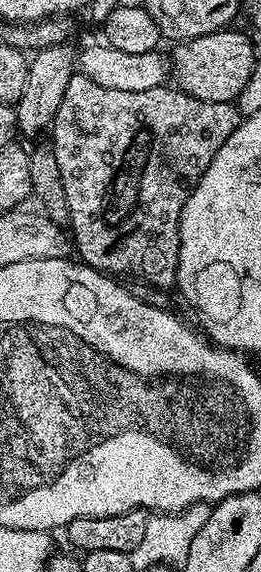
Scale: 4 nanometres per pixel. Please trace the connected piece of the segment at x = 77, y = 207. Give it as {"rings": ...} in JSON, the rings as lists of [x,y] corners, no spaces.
{"rings":[[[79,72],[74,73],[67,84],[67,92],[63,92],[63,104],[59,104],[59,112],[55,112],[55,120],[51,127],[51,143],[54,148],[56,163],[59,164],[60,175],[63,178],[63,189],[67,196],[67,208],[69,209],[69,223],[73,228],[71,232],[72,245],[75,247],[76,253],[79,255],[80,261],[91,269],[110,276],[121,276],[117,274],[134,274],[138,283],[156,287],[158,290],[168,291],[170,287],[177,281],[177,261],[179,260],[179,224],[181,223],[181,213],[183,212],[183,204],[187,204],[190,192],[197,186],[197,182],[203,176],[203,172],[207,172],[207,164],[211,164],[211,160],[215,156],[215,152],[219,152],[219,148],[223,148],[223,144],[227,140],[227,136],[231,136],[231,132],[235,132],[235,128],[241,123],[242,115],[237,111],[236,105],[231,102],[212,102],[211,100],[195,100],[195,96],[184,94],[182,90],[174,88],[172,85],[156,86],[147,92],[119,92],[115,88],[103,88],[99,84],[95,84],[95,80],[91,80],[87,76],[83,76]]]}

